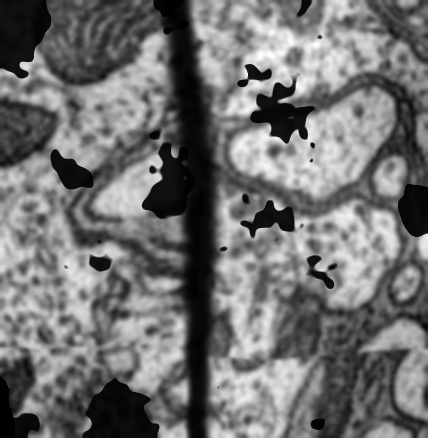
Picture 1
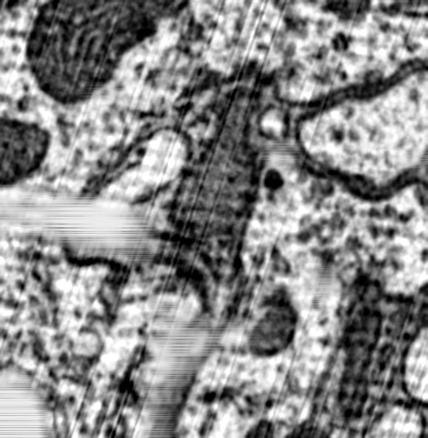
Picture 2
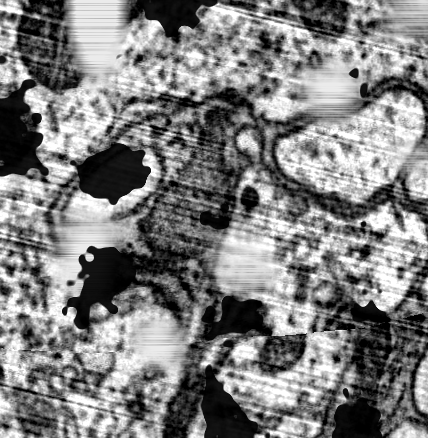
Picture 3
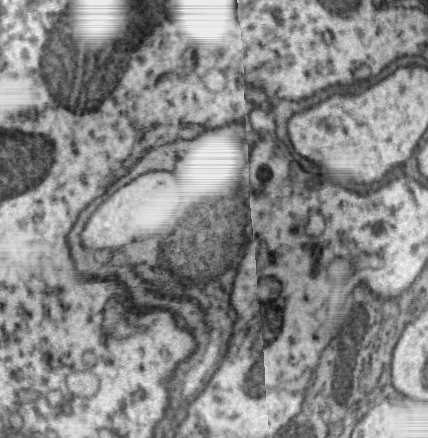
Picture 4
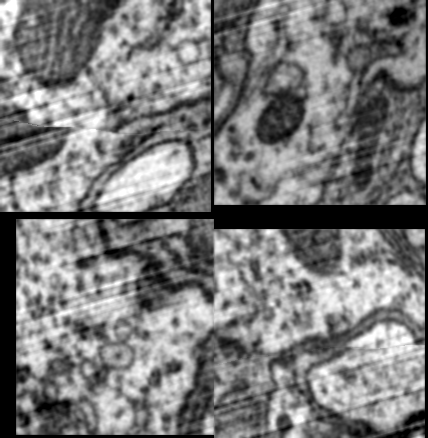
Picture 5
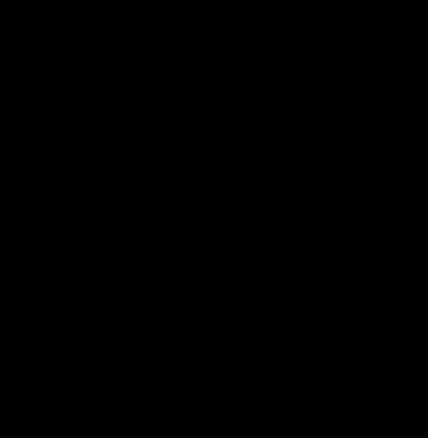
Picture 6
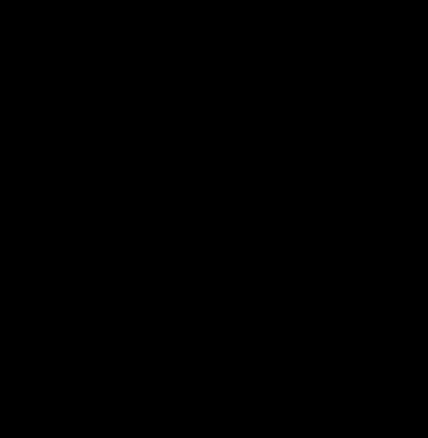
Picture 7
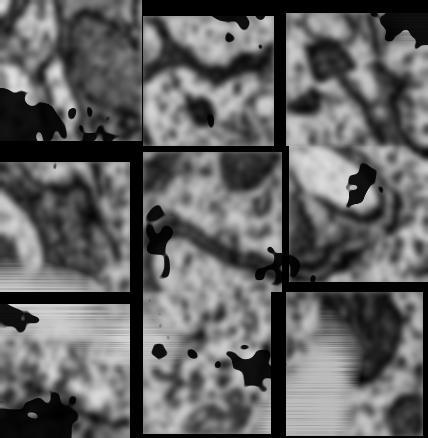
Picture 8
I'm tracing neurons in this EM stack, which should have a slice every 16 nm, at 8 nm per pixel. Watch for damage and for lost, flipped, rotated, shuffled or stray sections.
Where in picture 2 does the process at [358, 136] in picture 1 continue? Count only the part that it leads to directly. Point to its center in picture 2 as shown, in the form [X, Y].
[379, 138]

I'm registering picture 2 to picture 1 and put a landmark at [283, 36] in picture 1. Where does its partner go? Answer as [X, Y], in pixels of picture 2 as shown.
[329, 21]

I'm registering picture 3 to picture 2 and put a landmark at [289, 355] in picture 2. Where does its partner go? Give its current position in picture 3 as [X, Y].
[300, 370]

